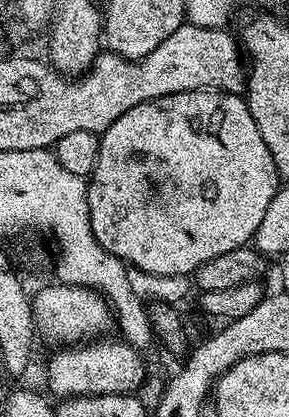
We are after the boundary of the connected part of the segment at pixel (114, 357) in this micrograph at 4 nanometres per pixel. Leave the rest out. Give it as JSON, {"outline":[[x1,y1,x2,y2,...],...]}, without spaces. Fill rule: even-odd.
{"outline":[[102,338,97,342,86,342,81,346,66,346,55,351,58,353,46,364,46,384,51,392,49,395,69,398,137,393,141,389,142,381,148,375,147,361,134,345,118,338,110,339]]}

